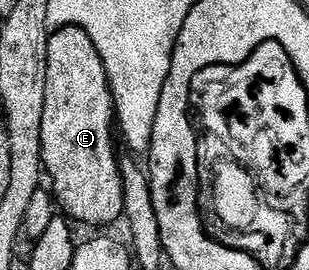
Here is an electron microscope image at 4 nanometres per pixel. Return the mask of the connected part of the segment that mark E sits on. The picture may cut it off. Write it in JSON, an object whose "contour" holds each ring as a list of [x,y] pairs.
{"contour":[[[79,26],[53,31],[48,44],[48,84],[40,128],[42,164],[57,205],[61,209],[63,206],[75,223],[106,226],[123,217],[120,154],[114,151],[114,136],[116,140],[114,98],[96,44]]]}

